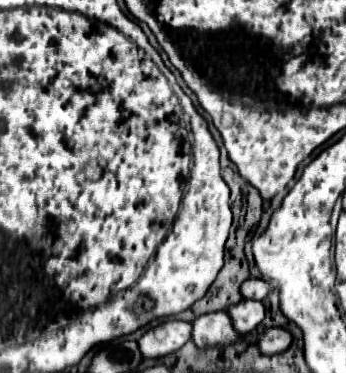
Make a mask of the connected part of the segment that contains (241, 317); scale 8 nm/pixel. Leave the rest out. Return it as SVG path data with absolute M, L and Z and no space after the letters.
M244 299L238 305L228 307L226 313L232 317L234 329L244 335L244 333L254 331L262 323L262 319L264 319L264 305L260 301Z

